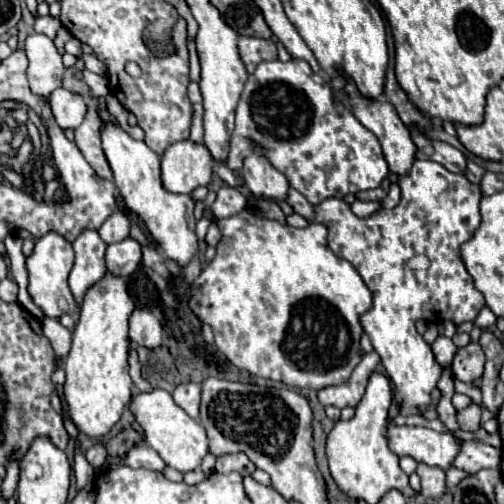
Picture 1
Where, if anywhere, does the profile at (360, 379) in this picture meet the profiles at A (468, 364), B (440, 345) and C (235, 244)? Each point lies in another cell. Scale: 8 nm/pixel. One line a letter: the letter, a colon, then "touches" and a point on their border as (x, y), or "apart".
A: apart
B: apart
C: touches (345, 381)

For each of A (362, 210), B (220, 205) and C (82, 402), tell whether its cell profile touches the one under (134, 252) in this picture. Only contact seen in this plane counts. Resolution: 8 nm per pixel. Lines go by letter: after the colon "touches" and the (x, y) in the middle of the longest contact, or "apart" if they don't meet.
A: apart
B: apart
C: touches (116, 275)

